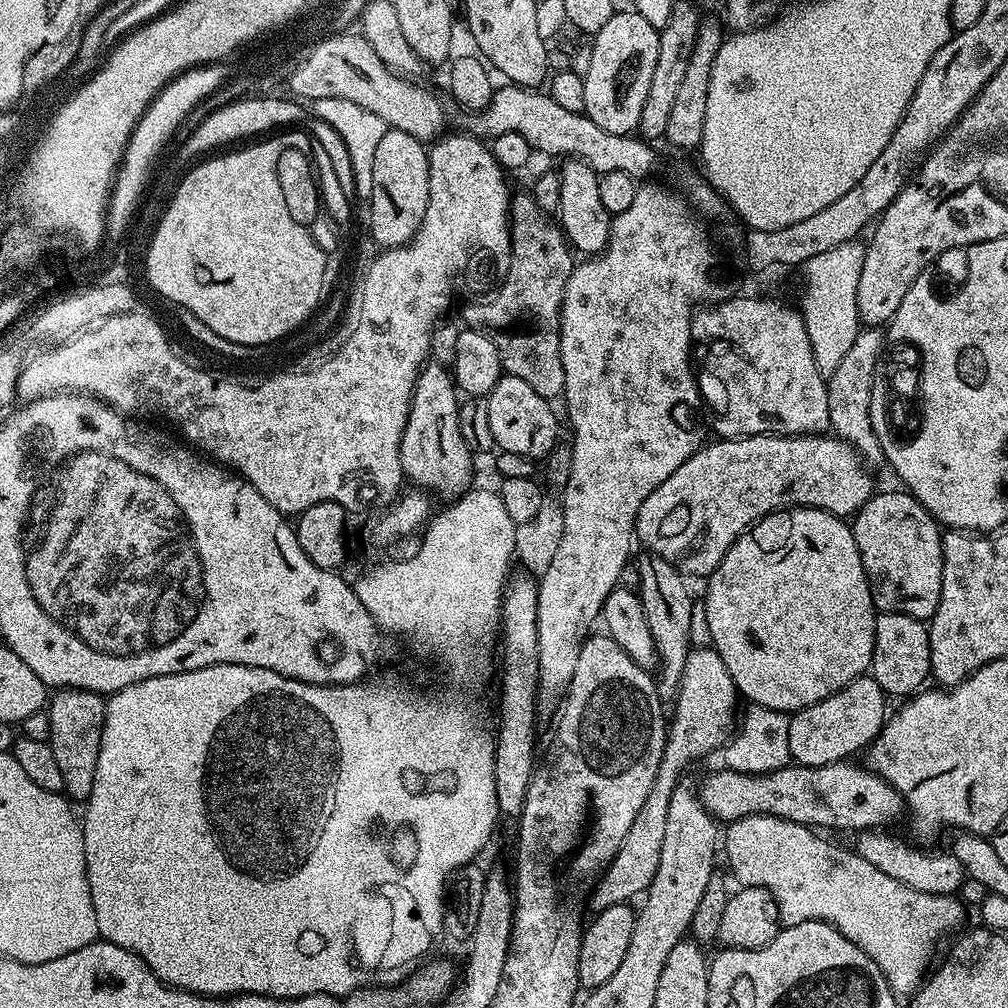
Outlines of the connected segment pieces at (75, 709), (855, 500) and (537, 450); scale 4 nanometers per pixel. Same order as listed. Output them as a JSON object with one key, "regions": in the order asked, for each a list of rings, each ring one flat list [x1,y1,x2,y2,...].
{"regions":[[[61,688,51,697,46,711,50,722,48,740,54,750,54,759,62,770,64,792,72,802,86,802,94,790,94,770,98,770,98,750,102,746,104,706,101,693,81,688]],[[835,434,779,435,720,438,717,444,697,447,696,453,686,458,686,462,642,502,636,515,635,539,639,543,641,540,651,555,661,556,689,577,707,578,720,565,726,550,763,516,789,508,821,508,835,516,851,518,874,494,869,465,847,440]],[[501,375,494,390,487,397,490,406,490,431,494,434,494,445,499,451,522,454,536,462,548,455,561,435,553,405,538,390,534,390,522,378]]]}

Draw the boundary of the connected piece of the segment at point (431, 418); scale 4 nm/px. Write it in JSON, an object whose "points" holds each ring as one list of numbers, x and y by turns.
{"points":[[425,363,416,379,410,414,402,434,400,469,409,481,412,479,416,483,413,485,417,489,437,492,444,502,459,499,474,484,474,453,466,446,466,438,462,438,462,426,458,426,459,409,458,389,451,371,442,364]]}

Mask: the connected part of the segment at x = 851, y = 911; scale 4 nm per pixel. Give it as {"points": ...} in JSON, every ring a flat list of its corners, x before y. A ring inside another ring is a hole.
{"points":[[754,812,746,818,731,821,725,828,728,829,722,832,722,852,728,855,728,864,736,875,737,885,762,886,770,890,778,906,781,925,824,920,835,926,843,936,850,938,850,942,854,942,867,956,874,958,874,962,878,962,878,970,882,970,890,990,901,1002,911,1001,924,983,926,973,933,963,936,943,943,936,951,937,965,927,966,905,963,900,956,896,922,894,922,890,910,890,910,886,902,886,902,882,890,878,890,874,882,874,878,866,870,866,870,862,866,862,866,858,859,856,856,851,848,849,847,852,815,836,820,834,809,825,790,822,781,816,763,816,761,812]]}

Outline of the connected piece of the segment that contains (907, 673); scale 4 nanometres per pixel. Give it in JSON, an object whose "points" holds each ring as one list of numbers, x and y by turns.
{"points":[[880,612,874,630,874,654,870,675,878,686,882,686,885,697,908,698,921,691,929,683,932,663,930,662,929,625,915,620,910,614]]}

